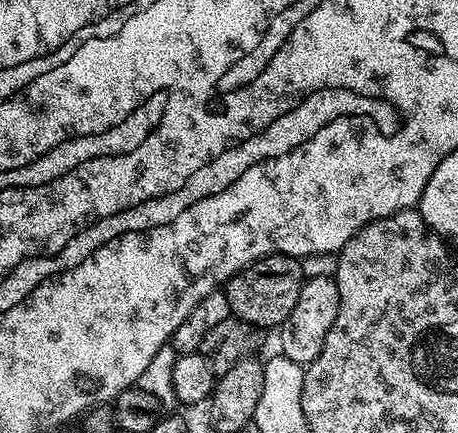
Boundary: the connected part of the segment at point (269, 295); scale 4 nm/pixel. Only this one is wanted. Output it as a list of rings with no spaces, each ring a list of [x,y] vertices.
[[[263,256],[245,266],[225,285],[232,317],[251,323],[262,330],[286,325],[291,318],[293,306],[301,294],[304,282],[303,266],[293,256]]]

